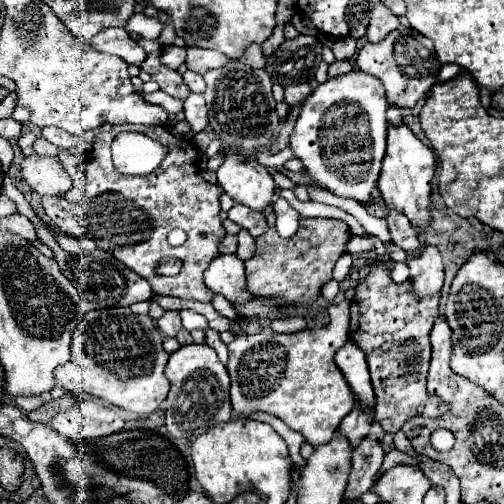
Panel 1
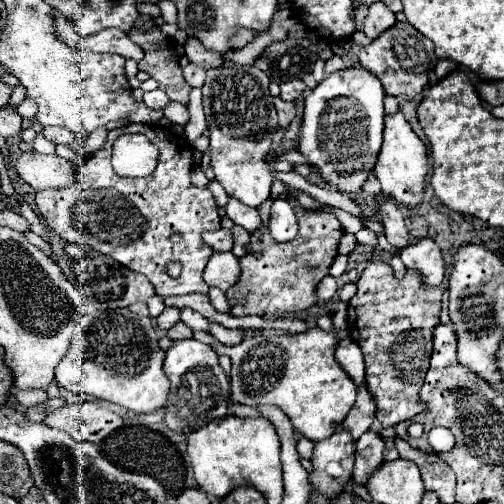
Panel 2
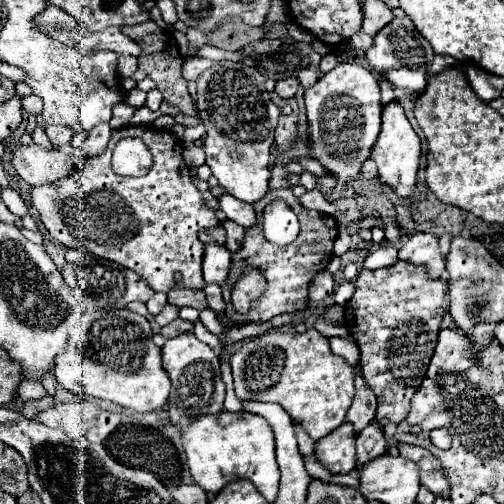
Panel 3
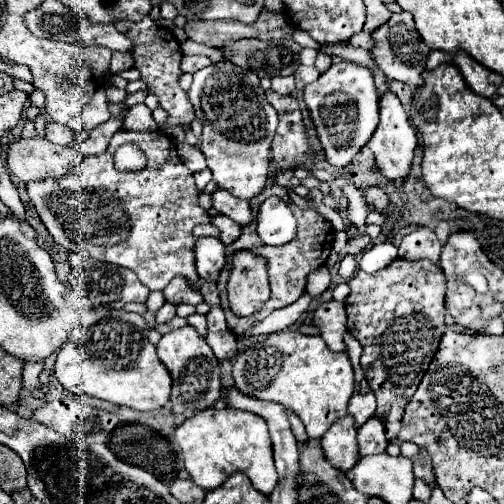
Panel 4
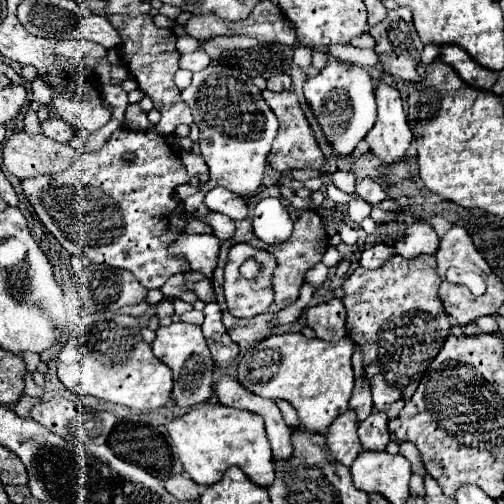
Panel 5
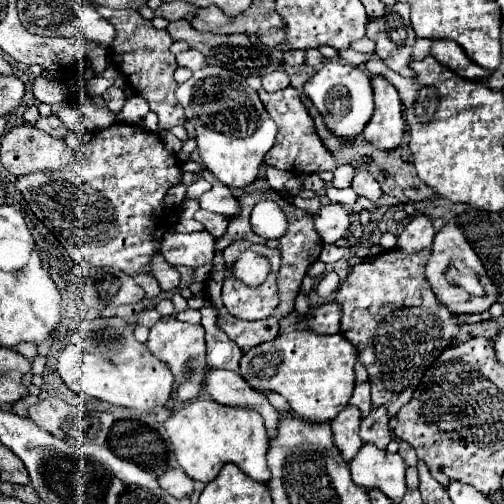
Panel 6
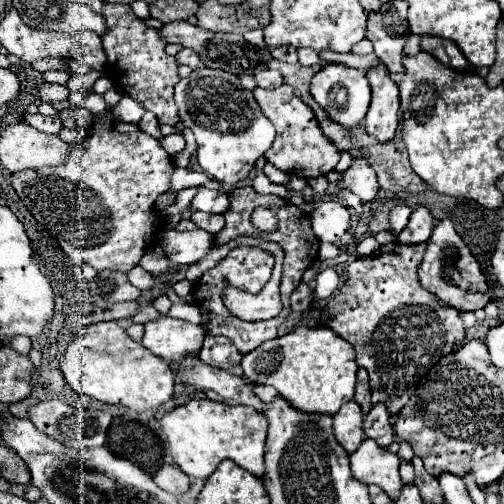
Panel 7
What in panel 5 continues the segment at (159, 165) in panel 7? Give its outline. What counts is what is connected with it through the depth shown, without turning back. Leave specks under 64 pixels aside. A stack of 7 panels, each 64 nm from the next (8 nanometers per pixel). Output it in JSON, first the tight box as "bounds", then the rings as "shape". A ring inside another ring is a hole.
{"bounds":[22,128,196,288],"shape":[[[118,128],[114,130],[114,134],[110,136],[110,140],[96,152],[80,152],[80,156],[70,164],[70,166],[76,166],[76,176],[72,176],[72,170],[64,170],[60,174],[52,174],[52,176],[36,176],[36,178],[26,178],[22,180],[22,192],[24,196],[28,198],[28,202],[32,204],[34,212],[38,214],[38,218],[42,220],[42,224],[54,234],[54,238],[72,254],[72,256],[86,256],[92,264],[106,264],[106,266],[114,266],[114,268],[122,268],[122,270],[128,270],[136,276],[136,280],[144,286],[144,288],[160,288],[172,274],[176,272],[188,272],[190,268],[184,264],[184,260],[176,260],[172,256],[166,254],[166,248],[170,244],[170,240],[176,240],[176,236],[180,236],[184,232],[184,226],[188,220],[196,218],[195,213],[188,213],[184,208],[182,200],[174,196],[174,188],[180,186],[180,184],[186,184],[190,182],[190,176],[186,174],[186,168],[180,160],[180,156],[176,156],[176,152],[168,146],[166,142],[166,136],[160,136],[158,132],[154,130],[126,130],[126,128]]]}

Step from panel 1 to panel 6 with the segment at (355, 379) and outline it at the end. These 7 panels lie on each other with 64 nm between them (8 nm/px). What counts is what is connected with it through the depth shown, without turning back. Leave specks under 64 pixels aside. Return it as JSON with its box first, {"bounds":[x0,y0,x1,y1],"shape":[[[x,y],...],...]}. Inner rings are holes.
{"bounds":[308,302,340,334],"shape":[[[328,302],[308,314],[308,326],[320,334],[336,334],[340,332],[340,308],[336,302]]]}

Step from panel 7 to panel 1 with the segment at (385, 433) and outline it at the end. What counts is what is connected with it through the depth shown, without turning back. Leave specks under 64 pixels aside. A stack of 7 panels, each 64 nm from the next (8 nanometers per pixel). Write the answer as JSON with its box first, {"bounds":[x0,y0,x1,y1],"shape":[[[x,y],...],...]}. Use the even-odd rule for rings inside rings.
{"bounds":[344,436,384,500],"shape":[[[366,436],[352,452],[352,472],[350,472],[344,498],[354,500],[354,498],[360,498],[364,492],[368,492],[382,466],[382,460],[384,460],[382,444]]]}

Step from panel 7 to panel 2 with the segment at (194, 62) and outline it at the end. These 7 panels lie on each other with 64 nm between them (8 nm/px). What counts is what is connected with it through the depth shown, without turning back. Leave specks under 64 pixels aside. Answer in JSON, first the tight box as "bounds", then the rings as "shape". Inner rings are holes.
{"bounds":[184,62,206,86],"shape":[[[188,62],[184,66],[184,78],[190,86],[202,86],[204,84],[204,74],[206,74],[204,66],[198,66],[198,64],[192,64],[192,62]]]}

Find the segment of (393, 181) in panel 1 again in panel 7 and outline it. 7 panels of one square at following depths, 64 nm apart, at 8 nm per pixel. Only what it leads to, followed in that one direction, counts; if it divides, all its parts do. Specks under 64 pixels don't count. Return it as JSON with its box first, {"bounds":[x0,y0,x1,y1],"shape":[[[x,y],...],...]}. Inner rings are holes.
{"bounds":[364,64,398,142],"shape":[[[378,64],[366,72],[372,86],[372,102],[368,114],[364,118],[364,128],[376,140],[386,142],[392,140],[398,126],[398,84],[390,78],[388,68]]]}

